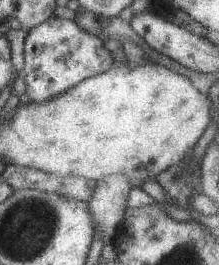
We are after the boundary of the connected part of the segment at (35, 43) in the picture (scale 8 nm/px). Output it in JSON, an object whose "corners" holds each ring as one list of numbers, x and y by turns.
{"corners":[[50,16,44,22,27,30,23,42,23,70,18,87,26,92,30,101,40,102,60,94,85,78,106,72,113,63,112,53,102,47,103,41,96,35,83,31,73,20]]}

